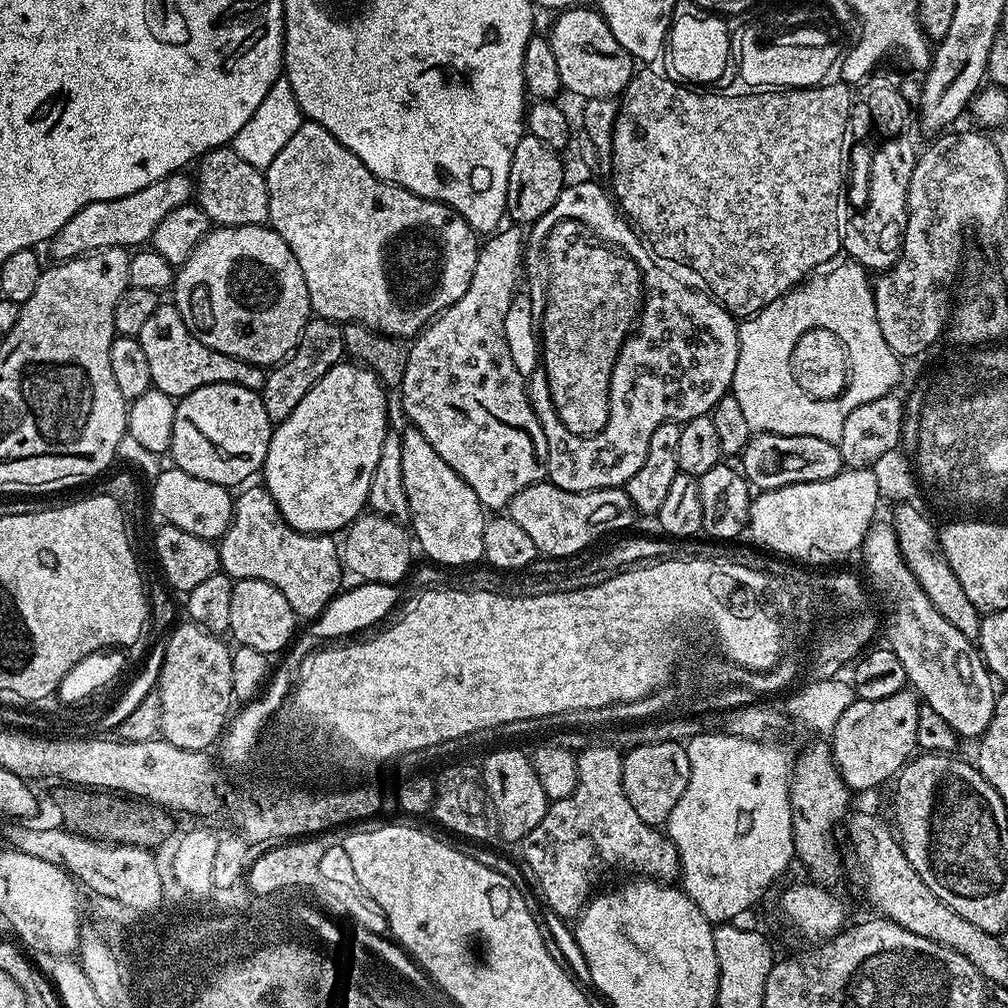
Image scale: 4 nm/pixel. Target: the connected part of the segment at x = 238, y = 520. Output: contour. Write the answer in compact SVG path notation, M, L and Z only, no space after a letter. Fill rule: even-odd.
M247 488L235 497L232 521L218 541L222 571L233 581L270 582L270 586L282 590L301 621L315 621L342 588L342 552L337 541L335 544L328 534L294 530L280 519L278 506L267 488Z

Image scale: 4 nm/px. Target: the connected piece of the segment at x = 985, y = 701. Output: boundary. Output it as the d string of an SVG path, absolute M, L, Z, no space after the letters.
M873 523L866 534L862 545L862 557L864 556L864 568L868 571L873 586L884 595L886 603L892 604L892 613L888 616L887 647L898 654L898 662L902 662L902 667L906 669L909 685L914 689L917 697L945 719L956 731L957 737L979 738L990 726L990 718L996 709L998 688L994 683L994 677L984 665L984 658L980 655L979 647L968 640L962 634L962 630L954 630L954 626L950 626L950 622L942 618L938 610L934 610L930 598L926 598L918 578L914 578L914 574L908 569L900 553L898 538L894 534L891 523L880 523Z

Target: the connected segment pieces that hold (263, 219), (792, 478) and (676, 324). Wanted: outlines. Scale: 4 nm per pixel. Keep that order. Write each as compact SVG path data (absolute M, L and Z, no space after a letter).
M231 146L215 148L201 156L194 171L194 200L213 225L233 228L268 224L270 194L268 181L261 169L250 166Z
M757 432L748 439L747 446L738 457L738 464L744 479L756 490L781 488L802 482L822 482L845 471L842 454L833 441L769 432Z
M652 255L648 260L648 270L642 274L644 299L638 317L639 323L625 338L622 350L614 362L608 391L610 414L601 432L593 436L570 434L570 430L562 426L558 414L550 410L546 378L535 373L527 377L528 401L542 426L542 434L546 434L547 479L562 490L589 492L627 485L628 480L634 478L634 473L642 467L642 462L646 462L650 434L654 434L654 430L658 430L662 422L673 420L675 424L683 425L685 420L707 416L723 396L729 395L734 366L738 362L740 330L737 317L711 295L687 288L674 273L667 272L663 267L667 268Z

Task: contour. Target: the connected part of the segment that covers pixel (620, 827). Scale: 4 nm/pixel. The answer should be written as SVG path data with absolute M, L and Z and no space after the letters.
M608 742L595 744L576 756L578 782L575 790L566 798L551 801L546 810L546 818L542 818L542 822L538 822L538 826L534 826L534 830L530 830L530 834L526 834L522 841L523 863L530 876L536 879L535 887L549 910L565 918L580 915L580 911L594 895L592 887L607 872L628 872L633 868L636 871L633 873L641 877L672 882L675 881L676 872L681 871L680 855L674 842L659 827L642 822L634 806L630 806L630 798L626 798L626 790L622 786L624 758L621 749Z

